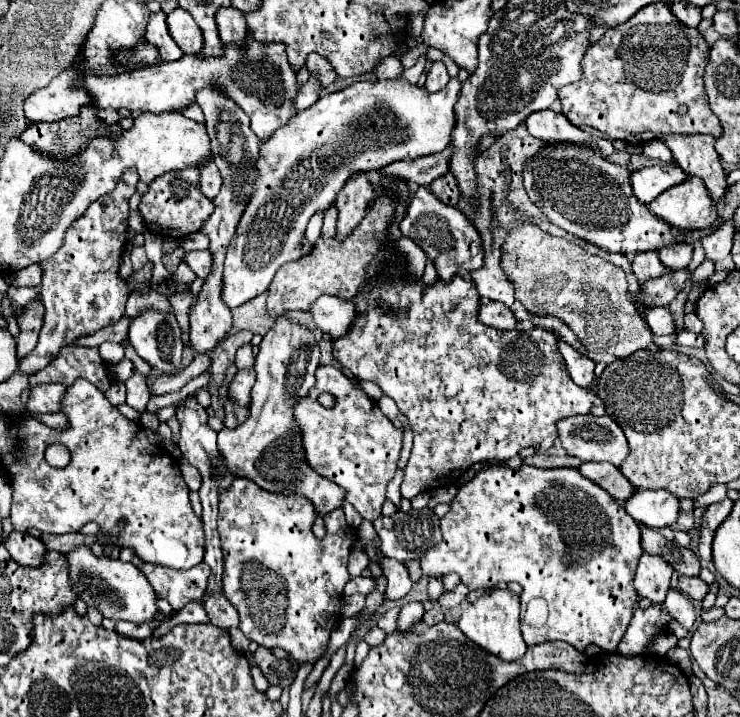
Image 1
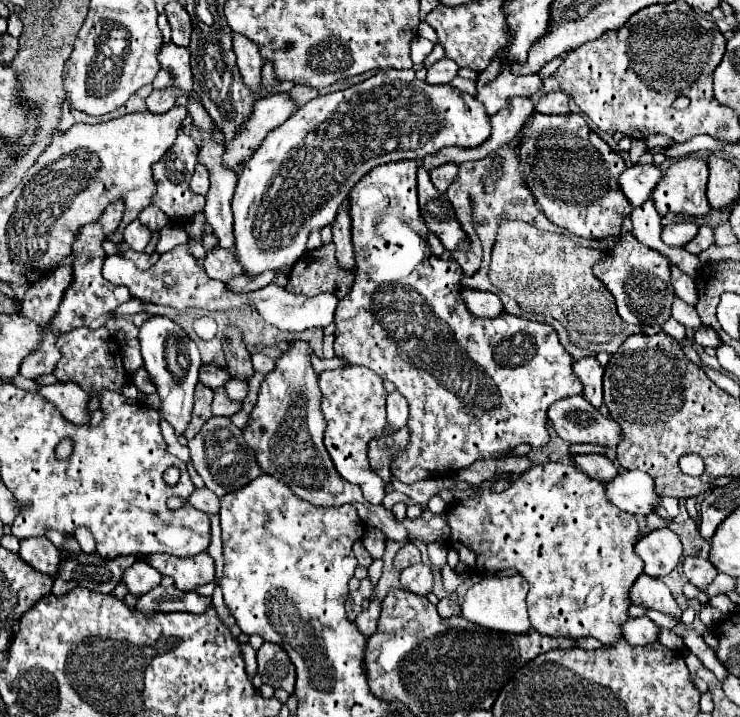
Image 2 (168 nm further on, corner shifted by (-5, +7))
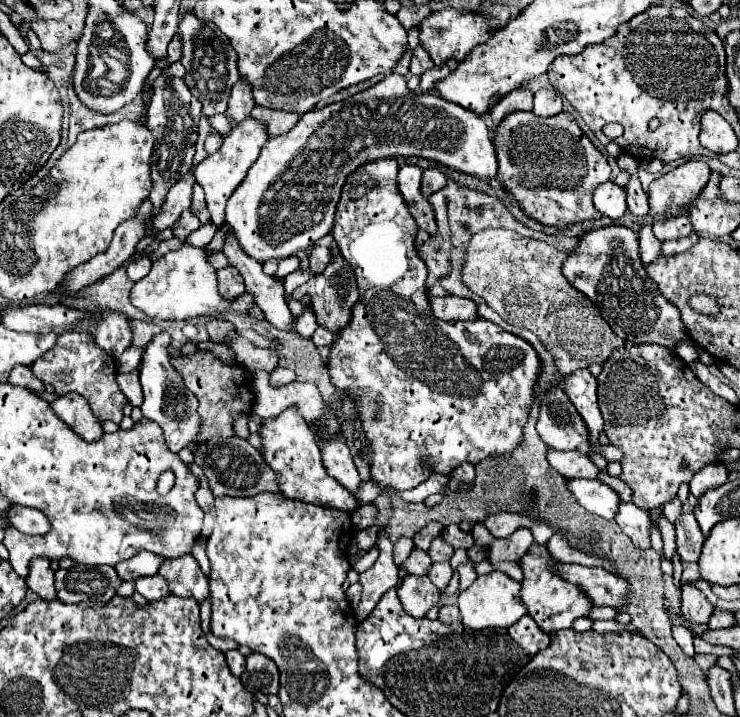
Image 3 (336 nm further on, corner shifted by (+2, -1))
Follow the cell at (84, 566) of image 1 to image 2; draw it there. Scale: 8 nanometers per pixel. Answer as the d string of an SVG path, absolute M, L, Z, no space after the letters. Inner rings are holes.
M135 561L125 571L123 583L127 585L129 593L145 595L145 593L149 593L153 587L157 587L161 583L161 573L157 569L153 569L151 565L147 565L145 561Z

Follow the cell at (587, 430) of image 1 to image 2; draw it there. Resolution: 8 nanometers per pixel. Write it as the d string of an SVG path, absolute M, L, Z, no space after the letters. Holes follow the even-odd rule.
M571 395L567 399L559 399L551 405L549 413L547 413L549 421L553 423L557 435L567 441L567 443L597 443L597 445L605 445L607 447L607 457L611 461L615 461L615 449L617 443L621 441L621 429L615 423L615 419L611 417L603 417L599 413L599 409L595 409L591 403L587 403L581 395Z

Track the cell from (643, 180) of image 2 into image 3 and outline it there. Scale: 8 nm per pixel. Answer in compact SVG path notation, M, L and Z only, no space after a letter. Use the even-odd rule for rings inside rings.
M606 181L594 189L596 209L612 219L620 219L626 213L626 189L614 181Z

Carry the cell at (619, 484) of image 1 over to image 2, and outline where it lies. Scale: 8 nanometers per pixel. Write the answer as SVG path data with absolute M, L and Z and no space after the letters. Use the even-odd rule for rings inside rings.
M589 453L589 455L573 455L573 461L577 463L577 467L587 473L591 479L597 479L597 481L609 481L613 479L619 469L615 467L613 461L609 461L605 455L595 455L595 453Z

